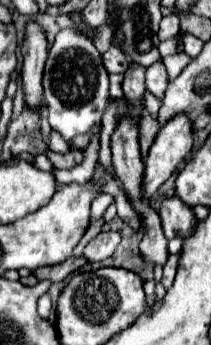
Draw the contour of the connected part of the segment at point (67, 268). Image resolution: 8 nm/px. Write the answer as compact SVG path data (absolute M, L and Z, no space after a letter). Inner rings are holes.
M78 256L78 258L68 258L64 260L62 264L54 264L54 266L46 266L46 268L36 268L32 274L38 278L38 280L50 280L52 284L54 282L62 282L66 276L70 276L72 272L76 272L78 268L84 266L84 258Z

